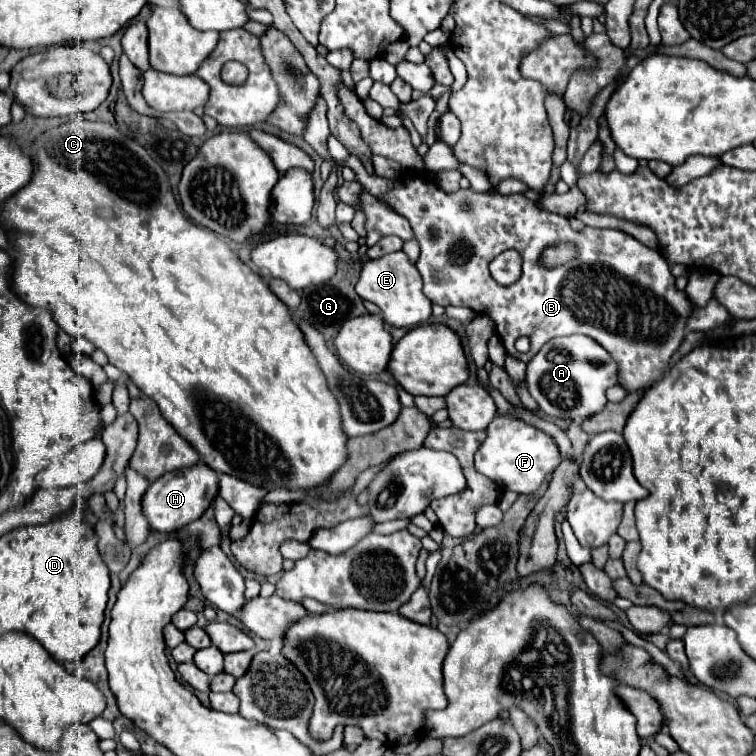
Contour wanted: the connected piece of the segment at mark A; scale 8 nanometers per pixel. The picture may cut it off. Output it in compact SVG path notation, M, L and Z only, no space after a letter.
M573 334L553 338L553 342L547 342L535 354L527 364L527 384L531 396L547 416L559 420L585 420L605 408L605 392L617 384L617 370L617 362L599 346L599 342L583 334Z

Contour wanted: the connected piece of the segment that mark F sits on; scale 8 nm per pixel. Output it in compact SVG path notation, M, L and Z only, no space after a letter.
M495 416L487 428L487 438L475 454L475 468L495 484L515 494L533 494L543 484L545 476L561 464L561 454L555 440L543 430L513 418Z

